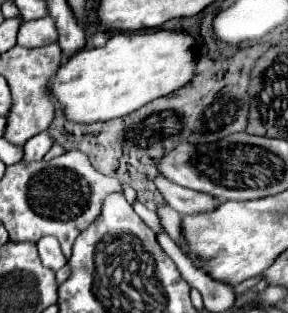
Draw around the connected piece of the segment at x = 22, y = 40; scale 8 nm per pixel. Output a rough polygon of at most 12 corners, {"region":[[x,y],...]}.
{"region":[[49,16],[23,22],[19,46],[35,48],[57,42]]}

